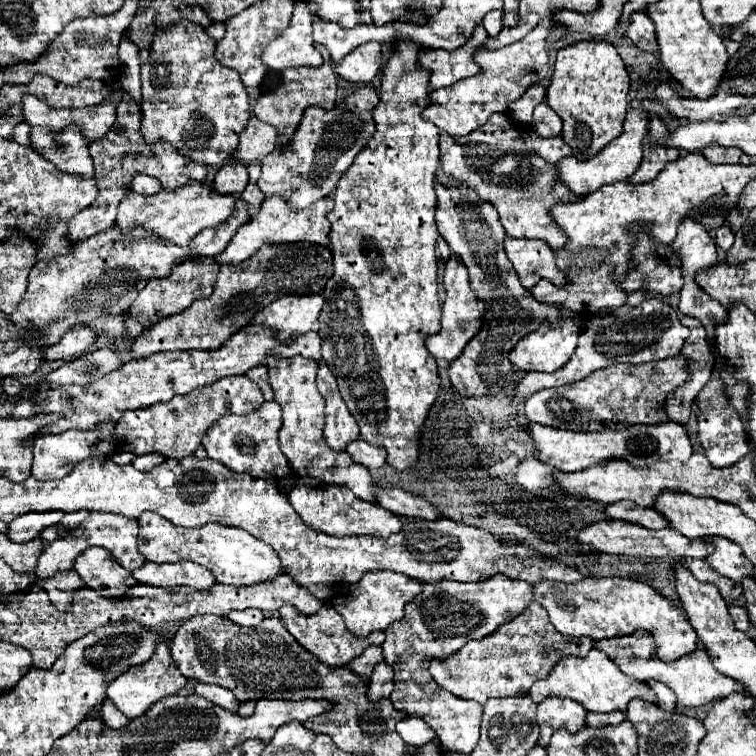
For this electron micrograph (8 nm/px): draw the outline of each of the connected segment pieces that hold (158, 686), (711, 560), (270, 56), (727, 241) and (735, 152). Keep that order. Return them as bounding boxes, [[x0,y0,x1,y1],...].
[[105,643,187,719],[705,537,753,581],[263,1,323,71],[715,225,733,251],[703,145,743,163]]

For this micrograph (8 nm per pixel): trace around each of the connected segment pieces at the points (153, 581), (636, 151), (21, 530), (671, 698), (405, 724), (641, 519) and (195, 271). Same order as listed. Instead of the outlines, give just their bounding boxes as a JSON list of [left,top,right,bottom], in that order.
[[133,561,217,589],[557,107,649,195],[7,511,63,543],[645,679,677,711],[397,715,435,745],[629,507,669,529],[127,257,219,337]]

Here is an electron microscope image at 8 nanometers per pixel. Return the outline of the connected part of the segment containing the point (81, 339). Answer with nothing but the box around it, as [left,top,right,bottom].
[45,327,97,361]

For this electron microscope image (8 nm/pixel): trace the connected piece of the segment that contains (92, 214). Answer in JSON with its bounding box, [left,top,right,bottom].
[69,95,207,241]

